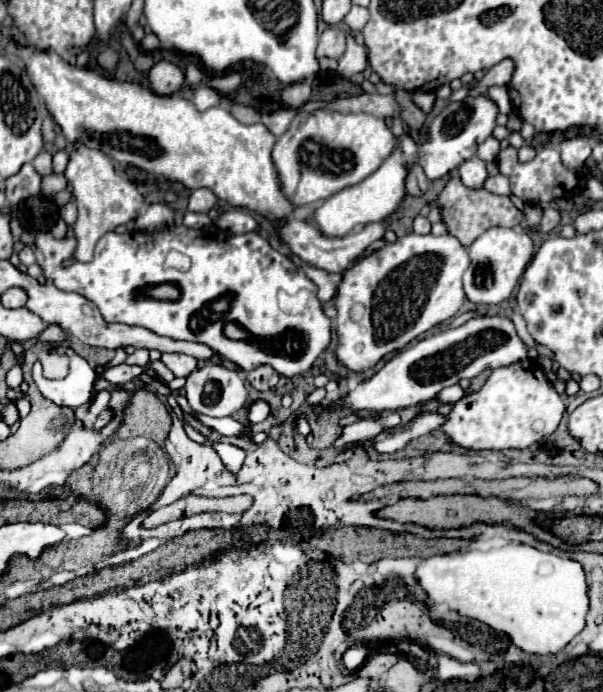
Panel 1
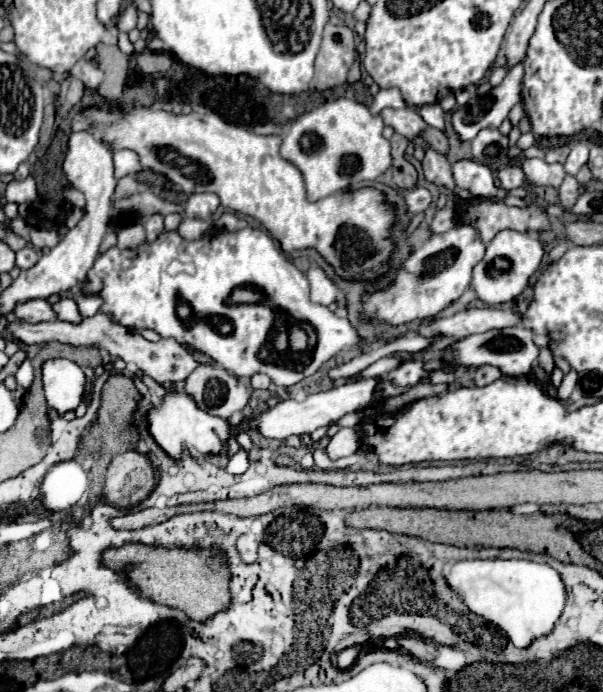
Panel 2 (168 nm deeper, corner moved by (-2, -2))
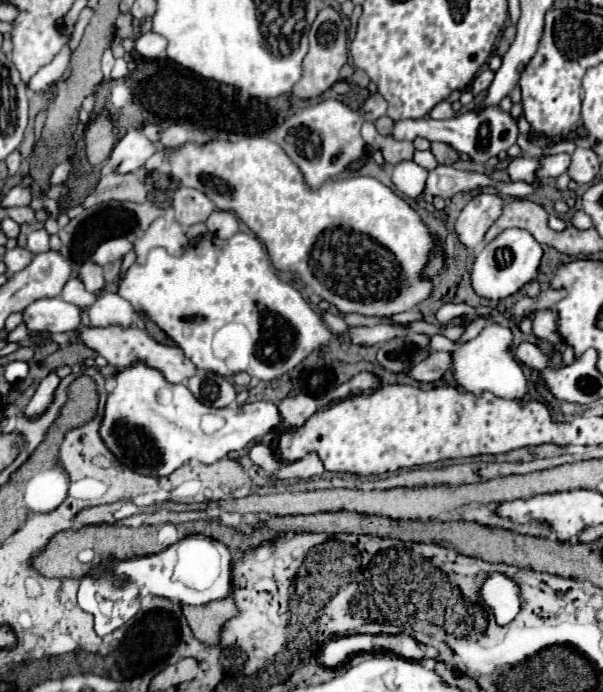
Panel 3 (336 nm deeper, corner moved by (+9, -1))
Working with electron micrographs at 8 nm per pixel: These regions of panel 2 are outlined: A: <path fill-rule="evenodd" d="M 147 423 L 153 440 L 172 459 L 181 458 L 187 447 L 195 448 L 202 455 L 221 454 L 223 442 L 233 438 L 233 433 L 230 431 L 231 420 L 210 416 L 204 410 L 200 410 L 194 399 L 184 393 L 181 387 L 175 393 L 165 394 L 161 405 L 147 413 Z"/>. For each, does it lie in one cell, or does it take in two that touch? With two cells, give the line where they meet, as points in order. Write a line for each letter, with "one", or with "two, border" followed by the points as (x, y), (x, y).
A: one

